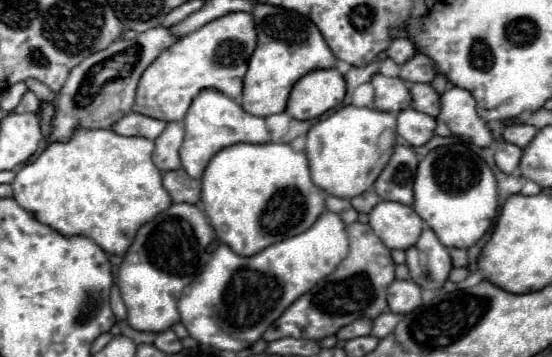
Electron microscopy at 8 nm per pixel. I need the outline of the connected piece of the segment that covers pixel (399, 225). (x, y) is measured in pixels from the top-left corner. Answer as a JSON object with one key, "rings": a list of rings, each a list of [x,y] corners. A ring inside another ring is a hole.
{"rings":[[[380,202],[368,216],[370,228],[390,250],[406,250],[408,246],[414,246],[424,228],[424,222],[414,208],[400,202]]]}

